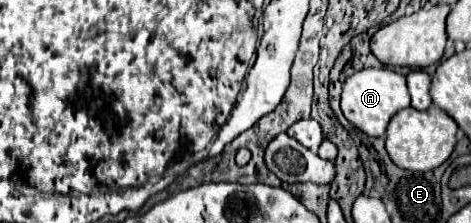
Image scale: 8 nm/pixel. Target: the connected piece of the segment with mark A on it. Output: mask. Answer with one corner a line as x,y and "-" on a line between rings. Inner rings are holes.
366,68
352,74
342,86
342,112
344,116
368,136
384,136
388,122
398,110
410,106
410,92
406,78
388,68

